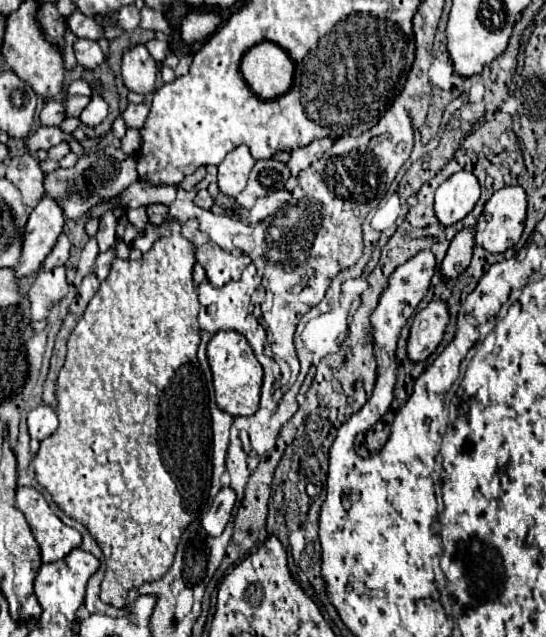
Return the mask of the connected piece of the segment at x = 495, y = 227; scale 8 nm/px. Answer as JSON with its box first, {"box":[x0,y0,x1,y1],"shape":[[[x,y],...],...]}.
{"box":[475,185,527,253],"shape":[[[521,185],[503,187],[487,201],[475,229],[475,241],[489,253],[505,253],[523,233],[527,195]]]}

